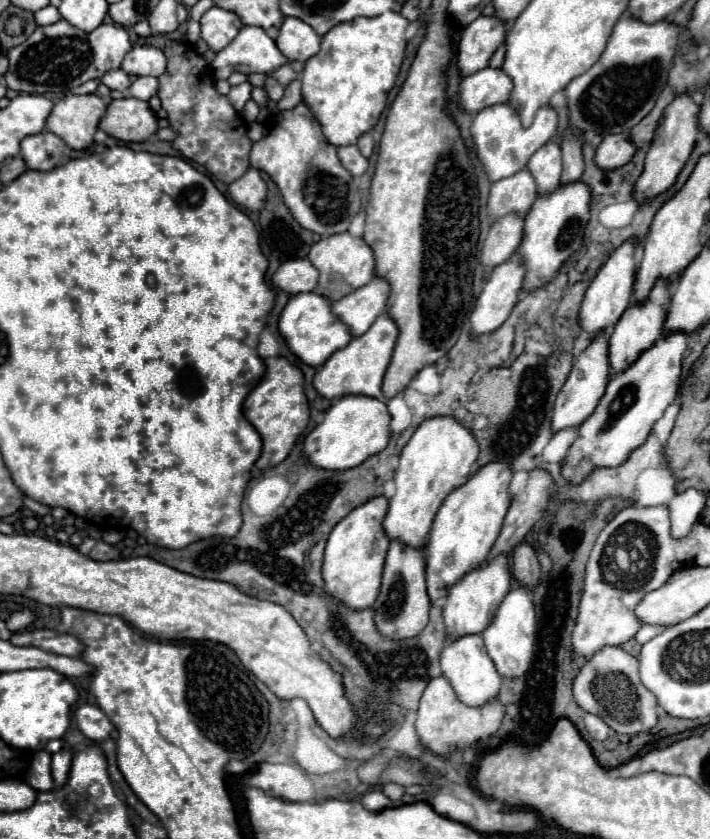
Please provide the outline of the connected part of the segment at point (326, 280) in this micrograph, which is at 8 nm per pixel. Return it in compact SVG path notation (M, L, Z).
M348 232L334 234L334 236L318 240L310 248L308 260L320 272L320 278L318 278L320 294L326 296L330 302L336 302L342 296L348 296L350 292L368 284L374 276L374 254L372 254L372 250L368 248L368 244L362 238L354 238Z

